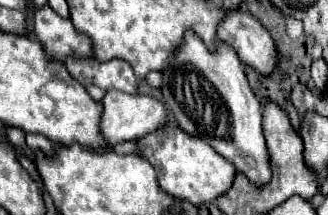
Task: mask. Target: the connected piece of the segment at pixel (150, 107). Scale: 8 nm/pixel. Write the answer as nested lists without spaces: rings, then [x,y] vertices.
[[[108,91],[106,97],[102,99],[104,103],[104,113],[102,113],[102,133],[106,135],[108,143],[124,143],[124,141],[136,141],[142,139],[144,135],[160,129],[168,121],[168,109],[164,103],[160,103],[154,97],[146,95],[126,95],[122,91]]]

